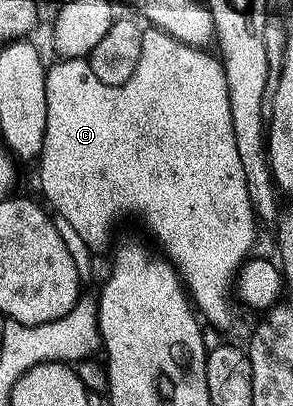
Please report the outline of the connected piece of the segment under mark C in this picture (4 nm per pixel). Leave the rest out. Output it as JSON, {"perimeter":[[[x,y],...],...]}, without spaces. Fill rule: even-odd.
{"perimeter":[[[146,28],[142,35],[142,51],[138,66],[135,67],[134,74],[121,86],[109,86],[107,83],[100,82],[84,57],[54,60],[54,65],[52,62],[45,70],[47,127],[43,135],[41,155],[36,165],[38,164],[37,177],[41,180],[41,193],[45,196],[44,204],[56,216],[67,219],[67,223],[75,227],[75,232],[82,237],[83,243],[87,243],[90,251],[97,251],[108,243],[109,232],[112,231],[113,224],[124,213],[134,213],[135,216],[142,217],[146,227],[157,236],[157,241],[161,244],[160,252],[168,257],[170,263],[176,267],[177,274],[184,281],[186,290],[191,294],[196,312],[206,322],[209,320],[215,328],[225,329],[233,317],[233,305],[229,302],[229,293],[231,297],[231,290],[234,288],[237,274],[241,272],[241,266],[254,252],[253,240],[257,237],[259,225],[253,215],[251,199],[247,195],[247,179],[243,175],[243,163],[239,163],[239,150],[235,148],[235,130],[231,127],[231,103],[227,91],[225,68],[221,66],[216,56],[211,57],[207,53],[209,52],[175,40],[174,37],[161,32],[160,29]]]}

